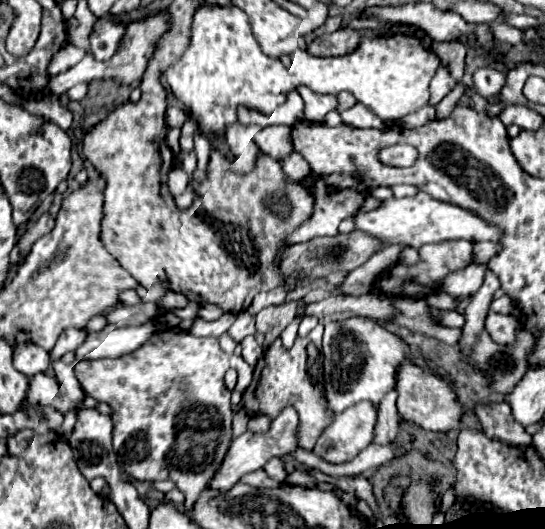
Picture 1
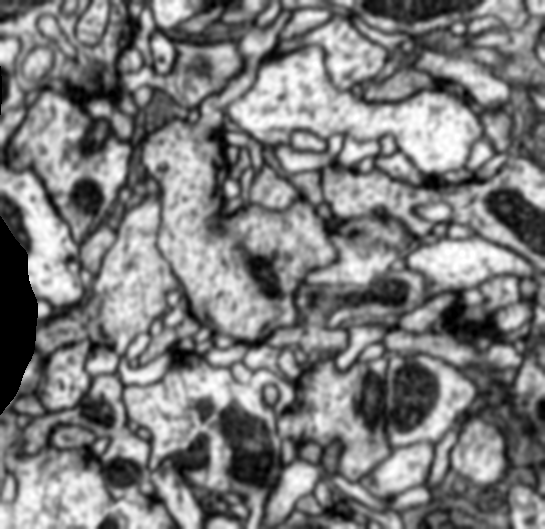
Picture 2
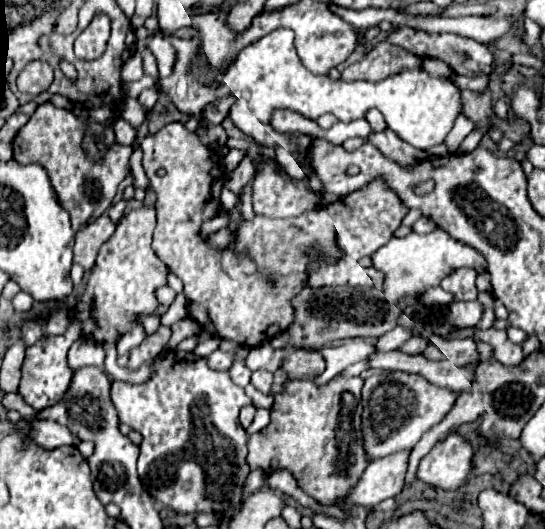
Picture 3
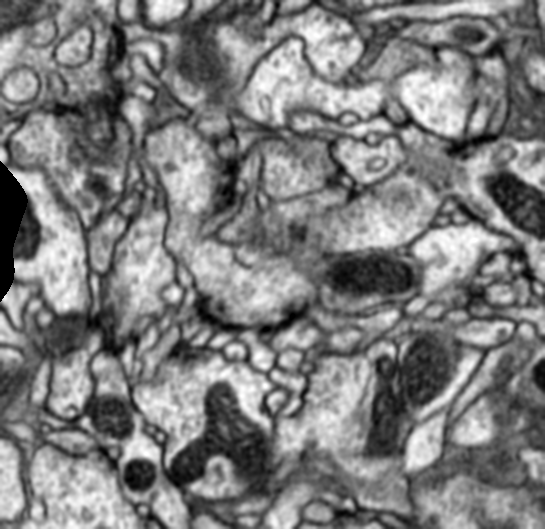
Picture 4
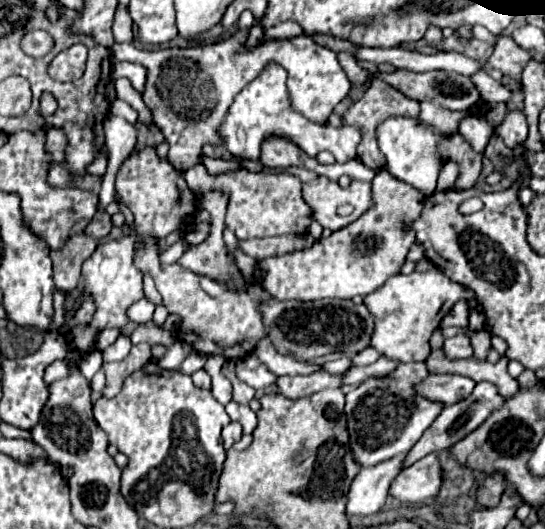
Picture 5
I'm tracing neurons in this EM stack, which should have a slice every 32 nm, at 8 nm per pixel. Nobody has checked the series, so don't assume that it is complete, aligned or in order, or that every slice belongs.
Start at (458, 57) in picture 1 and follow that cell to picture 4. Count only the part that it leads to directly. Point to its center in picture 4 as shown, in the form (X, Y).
(486, 92)

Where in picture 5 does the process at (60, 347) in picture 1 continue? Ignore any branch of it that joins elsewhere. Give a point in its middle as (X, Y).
(119, 350)

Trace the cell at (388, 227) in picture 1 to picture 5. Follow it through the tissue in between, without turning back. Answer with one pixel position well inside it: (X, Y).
(407, 311)

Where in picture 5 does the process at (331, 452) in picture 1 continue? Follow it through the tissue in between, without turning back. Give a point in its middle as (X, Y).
(371, 488)

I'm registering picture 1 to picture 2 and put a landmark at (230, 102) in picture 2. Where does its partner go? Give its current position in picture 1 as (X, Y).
(170, 68)

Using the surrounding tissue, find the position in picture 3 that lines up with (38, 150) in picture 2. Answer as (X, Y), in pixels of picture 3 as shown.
(44, 146)

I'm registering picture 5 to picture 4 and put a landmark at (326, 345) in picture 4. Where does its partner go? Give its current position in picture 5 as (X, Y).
(273, 387)

